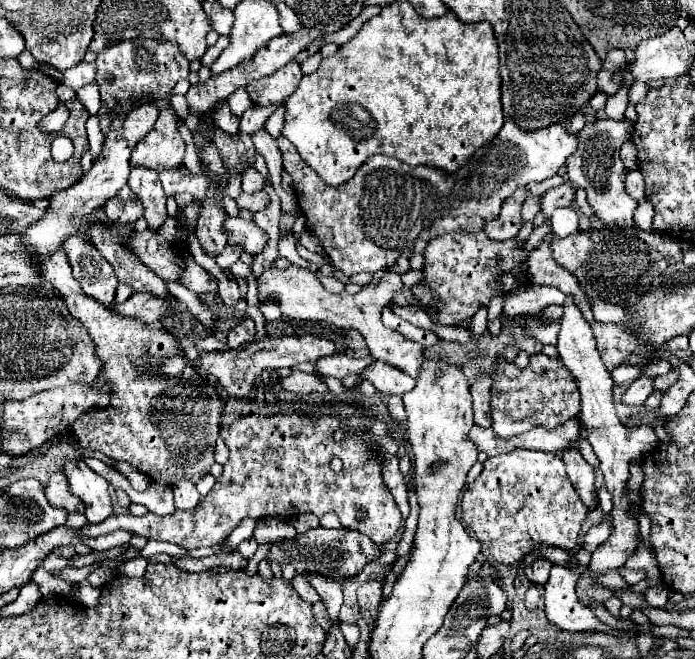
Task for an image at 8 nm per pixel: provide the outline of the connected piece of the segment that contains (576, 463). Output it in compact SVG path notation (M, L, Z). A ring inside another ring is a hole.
M566 450L562 460L566 464L568 478L574 484L580 500L588 510L594 510L598 506L596 488L594 488L594 468L582 458L580 450Z

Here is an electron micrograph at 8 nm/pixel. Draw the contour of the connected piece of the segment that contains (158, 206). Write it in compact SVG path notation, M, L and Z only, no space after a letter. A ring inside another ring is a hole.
M133 167L128 178L128 186L144 206L144 218L150 230L156 230L166 220L166 194L158 180L158 172L144 167Z

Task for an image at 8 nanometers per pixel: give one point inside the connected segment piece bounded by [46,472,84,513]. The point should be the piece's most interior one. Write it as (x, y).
(57, 491)

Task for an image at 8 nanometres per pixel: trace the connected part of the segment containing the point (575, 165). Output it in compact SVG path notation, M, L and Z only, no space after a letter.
M596 120L592 124L586 124L580 130L580 144L576 148L576 152L568 158L566 162L566 172L570 176L570 180L576 186L586 186L588 192L588 204L594 210L594 216L606 226L612 228L612 224L616 224L620 230L636 230L636 222L634 222L634 212L638 208L638 202L630 198L630 194L626 192L624 186L624 164L620 160L620 146L624 142L630 140L634 124L630 120L618 122L618 120Z

